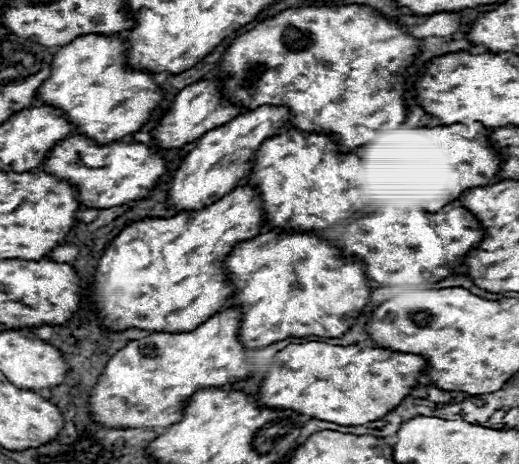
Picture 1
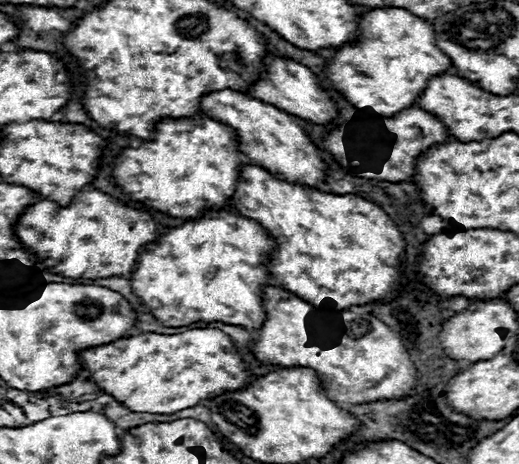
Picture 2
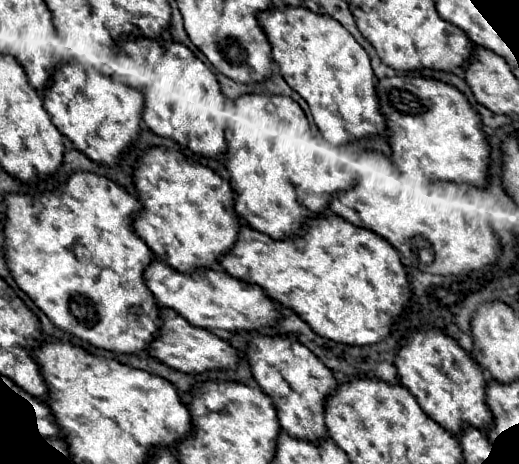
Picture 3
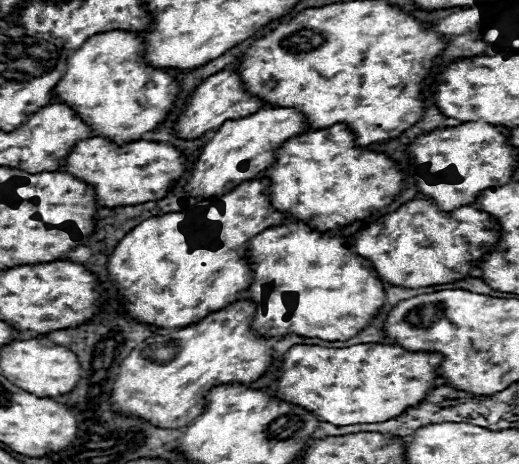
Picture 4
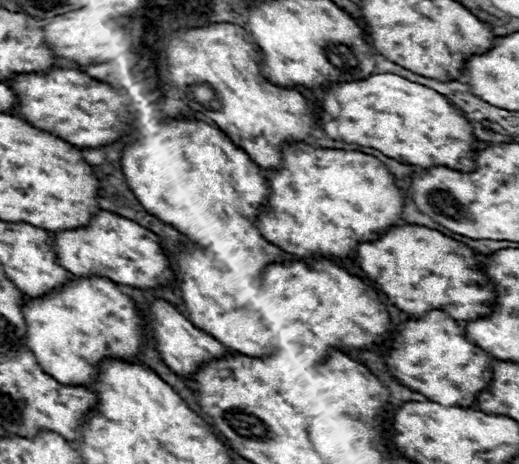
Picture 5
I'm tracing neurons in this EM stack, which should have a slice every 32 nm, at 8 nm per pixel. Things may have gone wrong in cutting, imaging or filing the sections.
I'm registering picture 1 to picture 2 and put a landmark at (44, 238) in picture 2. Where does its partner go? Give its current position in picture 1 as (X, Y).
(459, 242)

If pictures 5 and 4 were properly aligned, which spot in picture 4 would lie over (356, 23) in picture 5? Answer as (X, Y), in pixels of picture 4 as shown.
(291, 463)

